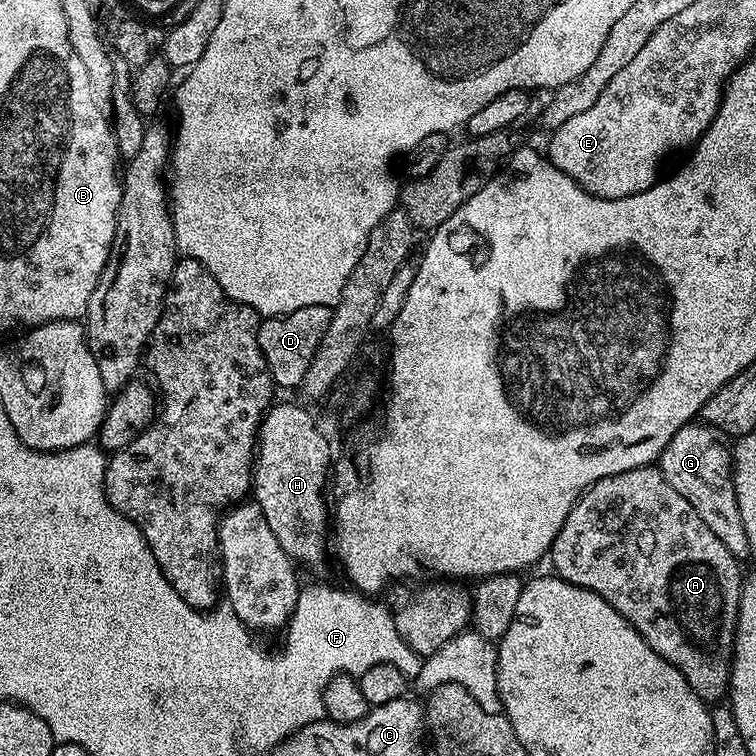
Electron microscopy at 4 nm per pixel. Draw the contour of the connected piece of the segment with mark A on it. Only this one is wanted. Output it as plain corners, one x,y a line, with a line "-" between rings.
659,467
635,468
607,476
580,493
576,505
566,514
566,522
552,543
550,561
555,575
574,586
582,586
598,594
670,666
674,666
690,682
690,686
706,702
720,702
728,692
728,676
732,673
732,643
736,640
738,602
742,575
737,557
722,546
714,530
698,518
698,510
666,482

